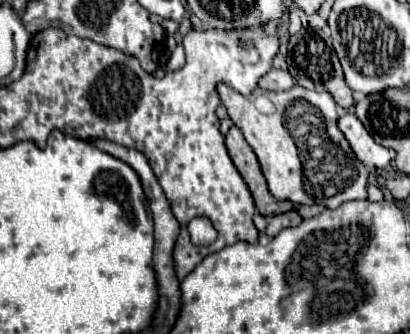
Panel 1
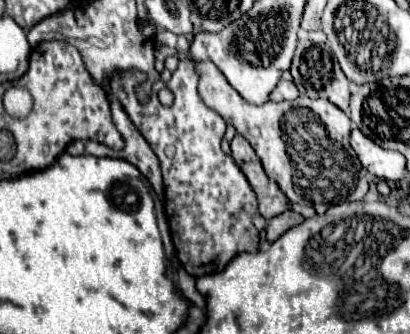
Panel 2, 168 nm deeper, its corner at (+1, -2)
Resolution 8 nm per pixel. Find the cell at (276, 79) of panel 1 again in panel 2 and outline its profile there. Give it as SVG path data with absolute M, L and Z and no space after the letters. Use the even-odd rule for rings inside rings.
M281 81L277 85L277 89L271 93L271 101L293 101L299 97L299 91L295 87L295 83L291 81Z

